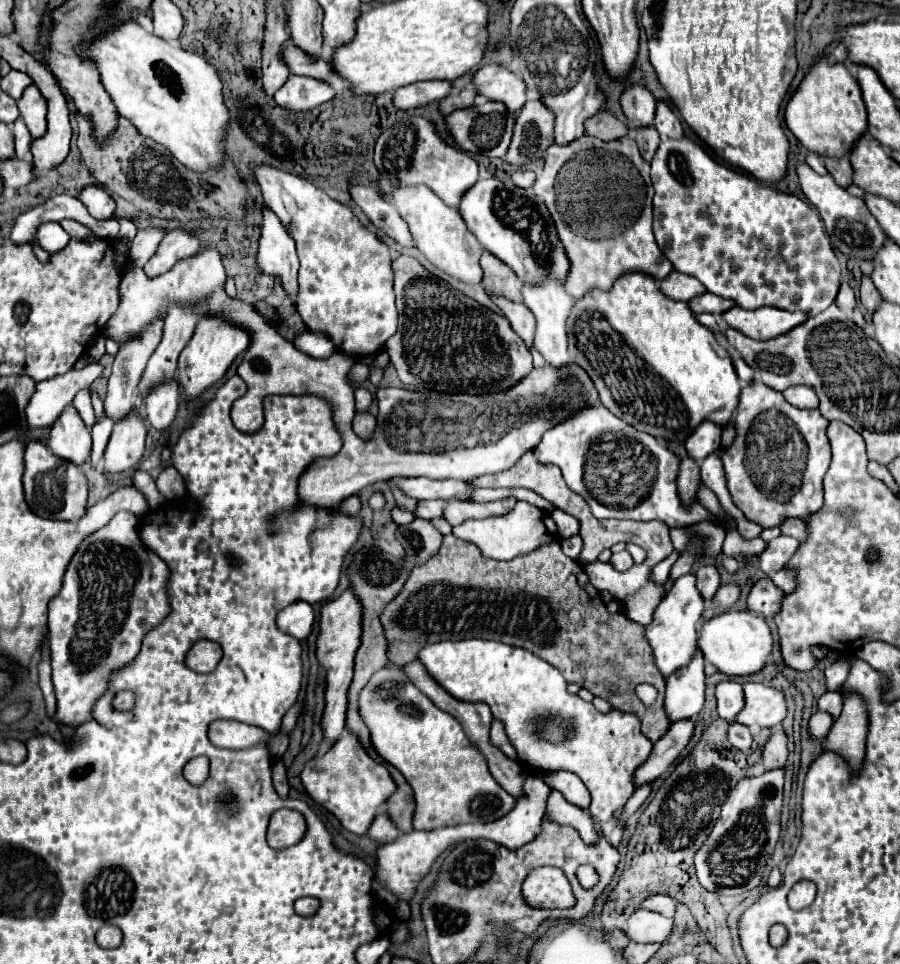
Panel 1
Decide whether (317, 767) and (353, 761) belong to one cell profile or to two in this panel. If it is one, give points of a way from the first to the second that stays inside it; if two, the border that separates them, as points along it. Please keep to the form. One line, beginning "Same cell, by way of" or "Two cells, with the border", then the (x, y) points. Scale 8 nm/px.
Same cell, by way of (336, 765)

